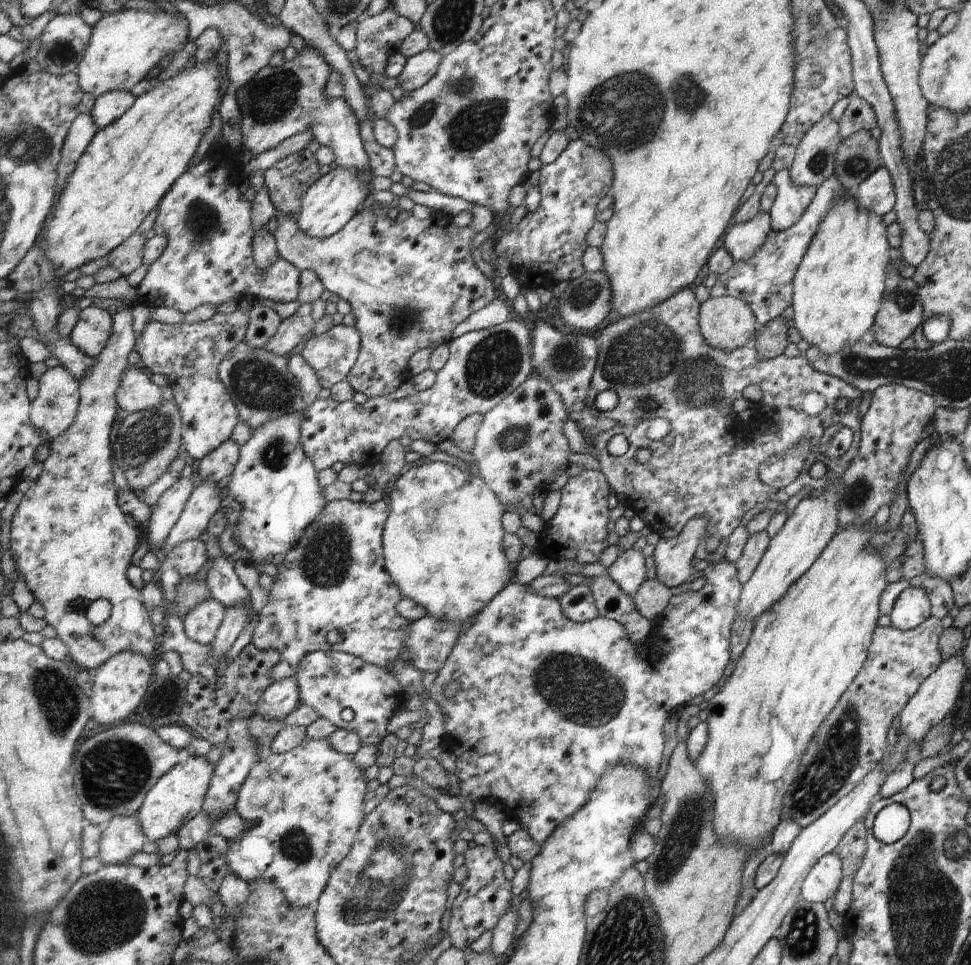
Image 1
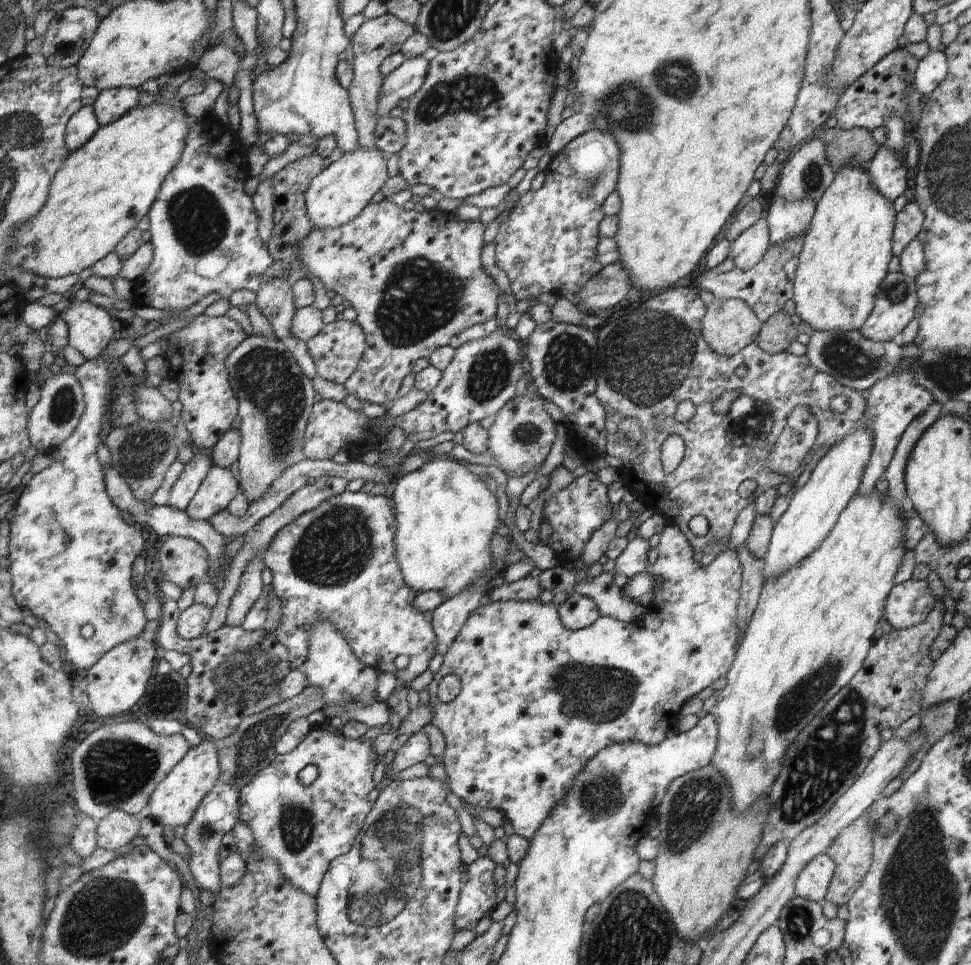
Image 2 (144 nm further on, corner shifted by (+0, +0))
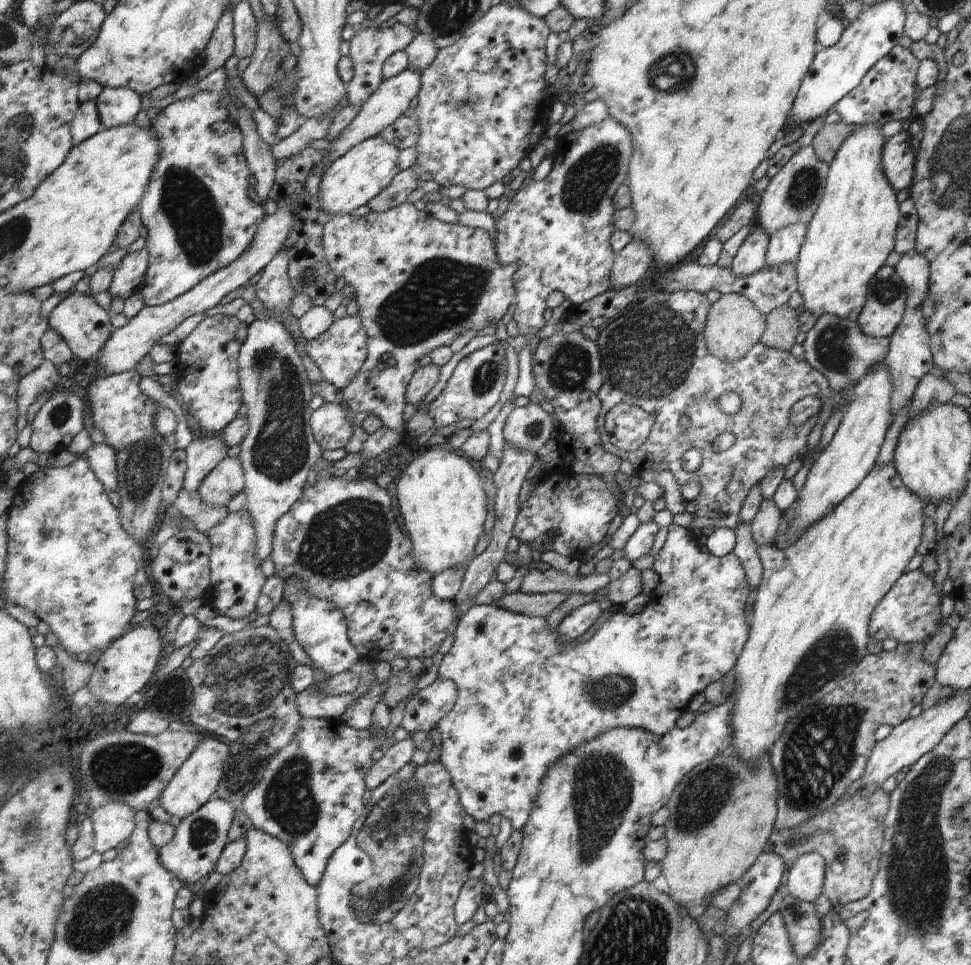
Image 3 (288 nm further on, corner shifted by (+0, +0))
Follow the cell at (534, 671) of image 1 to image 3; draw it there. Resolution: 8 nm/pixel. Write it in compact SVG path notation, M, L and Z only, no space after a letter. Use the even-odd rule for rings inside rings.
M669 524L667 528L667 538L663 548L653 556L653 572L659 574L659 586L655 588L655 600L651 600L641 614L631 616L627 612L613 612L611 616L605 616L605 622L599 626L599 630L583 644L579 644L577 648L567 648L565 640L559 634L559 628L553 630L547 622L547 618L531 618L525 614L517 614L513 610L507 608L497 608L493 606L473 606L467 614L463 614L461 624L455 632L455 642L453 648L449 650L449 654L443 656L443 662L439 666L439 680L451 680L457 684L459 688L459 700L455 704L455 710L445 716L441 720L441 724L437 726L437 738L441 738L443 750L441 750L441 762L451 770L453 782L459 788L459 796L461 796L461 804L465 808L465 812L475 820L475 822L489 822L493 816L505 816L511 820L515 832L521 830L529 824L531 816L533 816L533 808L537 802L537 796L541 796L541 788L545 784L545 778L549 776L553 764L557 764L557 760L569 756L573 750L577 750L581 744L591 742L595 736L599 736L601 732L609 732L613 728L639 728L645 732L651 732L655 736L663 736L667 732L671 732L675 728L675 720L687 712L687 706L691 702L691 698L697 692L703 692L707 684L719 680L721 676L725 676L733 666L737 666L737 658L743 652L743 646L749 638L749 626L745 626L745 602L747 596L751 592L751 588L747 586L745 580L745 572L737 560L737 556L731 552L723 558L717 558L709 552L701 552L697 546L697 540L693 538L693 534L689 534L689 530Z

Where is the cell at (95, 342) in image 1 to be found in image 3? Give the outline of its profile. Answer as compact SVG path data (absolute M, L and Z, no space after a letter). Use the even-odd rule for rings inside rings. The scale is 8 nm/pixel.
M71 292L69 296L65 296L65 300L51 312L49 316L49 324L51 324L51 330L59 332L67 344L71 346L71 350L75 352L75 358L87 362L87 360L93 360L101 354L101 350L107 346L109 338L117 332L117 328L111 324L111 318L107 314L109 310L103 310L99 306L99 302L93 298L93 296L83 296L83 294L77 294L77 292Z

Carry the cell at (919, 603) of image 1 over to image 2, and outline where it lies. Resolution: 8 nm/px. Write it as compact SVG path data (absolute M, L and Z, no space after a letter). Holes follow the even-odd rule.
M907 580L891 588L883 606L883 620L887 620L893 630L909 630L929 616L935 598L927 588L925 580Z

